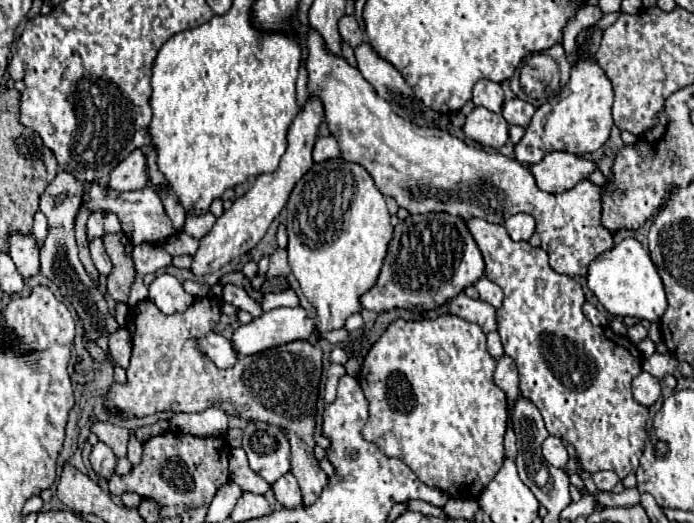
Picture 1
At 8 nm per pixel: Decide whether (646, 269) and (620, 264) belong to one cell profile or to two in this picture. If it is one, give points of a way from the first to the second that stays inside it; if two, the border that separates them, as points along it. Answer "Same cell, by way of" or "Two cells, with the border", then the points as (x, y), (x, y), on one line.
Same cell, by way of (629, 275)

